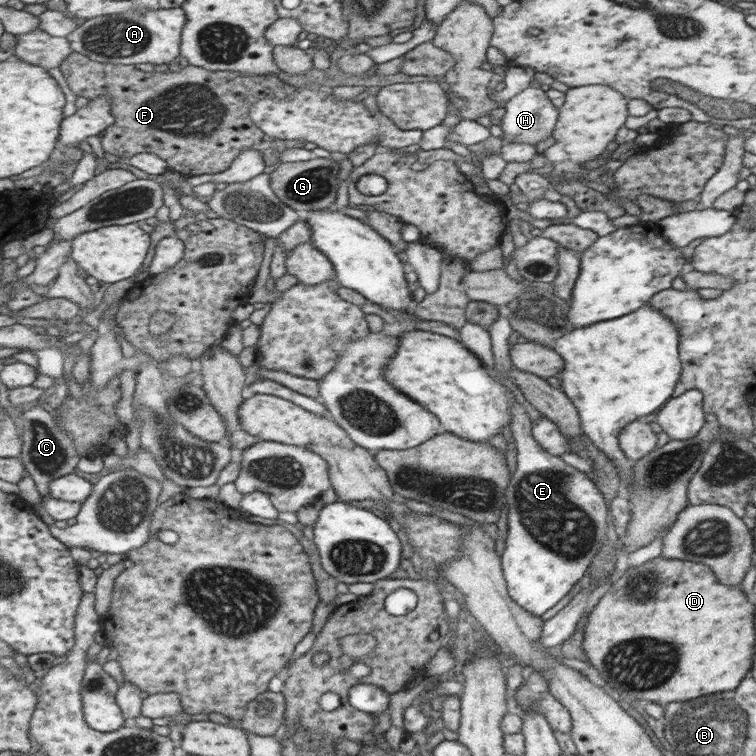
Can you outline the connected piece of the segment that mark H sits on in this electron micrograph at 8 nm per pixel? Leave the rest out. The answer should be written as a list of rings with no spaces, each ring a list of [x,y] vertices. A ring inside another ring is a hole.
[[[525,87],[513,95],[504,106],[505,113],[500,119],[500,129],[505,138],[503,143],[525,143],[535,146],[548,136],[551,136],[553,125],[557,120],[558,110],[555,108],[541,89]]]

